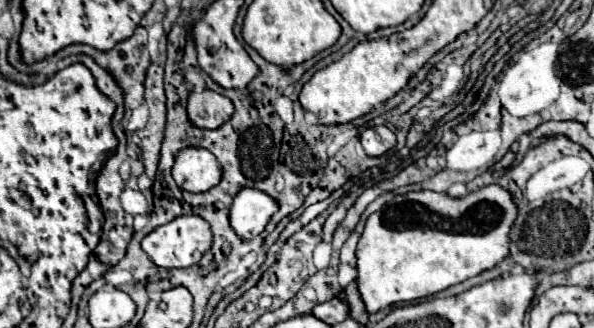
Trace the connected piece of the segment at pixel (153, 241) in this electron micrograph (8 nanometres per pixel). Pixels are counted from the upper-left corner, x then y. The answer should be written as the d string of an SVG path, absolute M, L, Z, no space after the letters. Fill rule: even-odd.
M179 216L179 218L171 220L169 224L163 224L163 226L155 228L153 232L149 232L143 238L141 246L149 254L149 258L161 268L187 268L201 260L201 256L211 246L211 238L213 238L213 234L211 234L211 226L207 220L203 220L199 216Z

